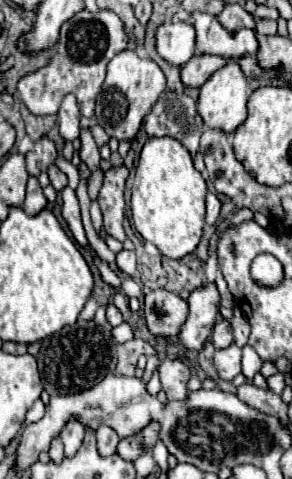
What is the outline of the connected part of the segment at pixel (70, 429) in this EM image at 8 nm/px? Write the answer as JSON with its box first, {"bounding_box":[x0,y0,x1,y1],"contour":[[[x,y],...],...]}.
{"bounding_box":[60,420,86,458],"contour":[[[72,420],[72,422],[68,422],[68,424],[66,424],[64,432],[60,434],[62,444],[64,444],[64,454],[66,454],[68,458],[72,458],[72,456],[78,452],[78,448],[82,446],[84,430],[86,430],[86,428],[84,428],[78,420]]]}

